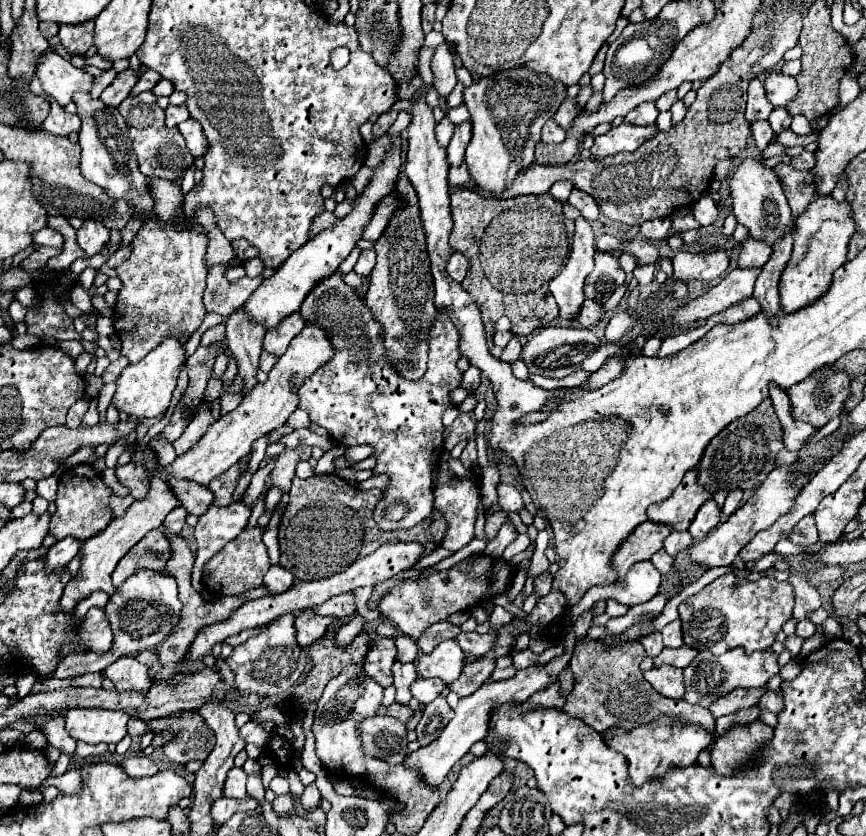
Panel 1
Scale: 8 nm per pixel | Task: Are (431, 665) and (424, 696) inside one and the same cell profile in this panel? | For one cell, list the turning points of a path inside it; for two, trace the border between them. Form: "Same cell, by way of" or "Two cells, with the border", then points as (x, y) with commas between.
Two cells, with the border (419, 676), (423, 678), (441, 679), (447, 686)

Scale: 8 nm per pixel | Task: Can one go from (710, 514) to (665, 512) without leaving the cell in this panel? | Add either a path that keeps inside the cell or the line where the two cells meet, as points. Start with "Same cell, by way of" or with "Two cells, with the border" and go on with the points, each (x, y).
Two cells, with the border (688, 530), (698, 509), (712, 498)

